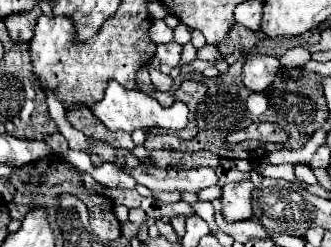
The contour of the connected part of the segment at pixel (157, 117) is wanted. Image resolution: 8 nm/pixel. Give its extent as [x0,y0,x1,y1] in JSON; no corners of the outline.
[89,81,189,133]

